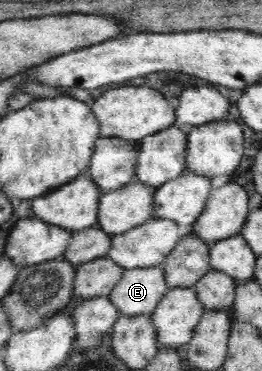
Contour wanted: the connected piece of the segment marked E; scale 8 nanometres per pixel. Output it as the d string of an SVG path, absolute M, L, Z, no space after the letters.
M163 265L126 269L124 274L119 278L117 285L113 288L113 291L111 291L109 299L117 307L117 310L119 310L119 315L145 315L151 317L159 301L163 299L169 290L169 286L165 282Z

